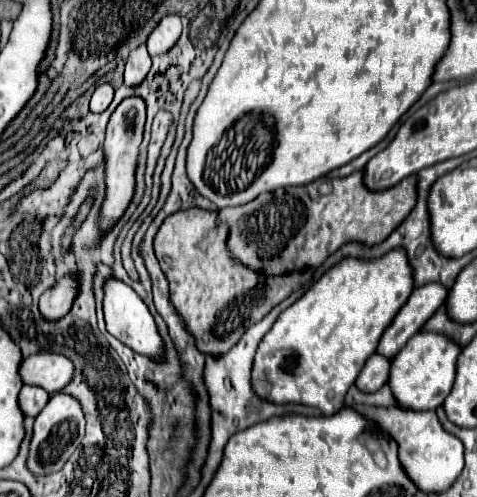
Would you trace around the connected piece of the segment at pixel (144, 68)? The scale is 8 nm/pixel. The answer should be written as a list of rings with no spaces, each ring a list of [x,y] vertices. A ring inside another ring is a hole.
[[[142,45],[142,47],[134,49],[134,51],[130,53],[128,61],[126,61],[124,85],[126,85],[126,87],[136,87],[136,85],[140,85],[140,83],[146,79],[150,67],[152,67],[152,61],[150,61],[150,55],[148,55],[146,47]]]

